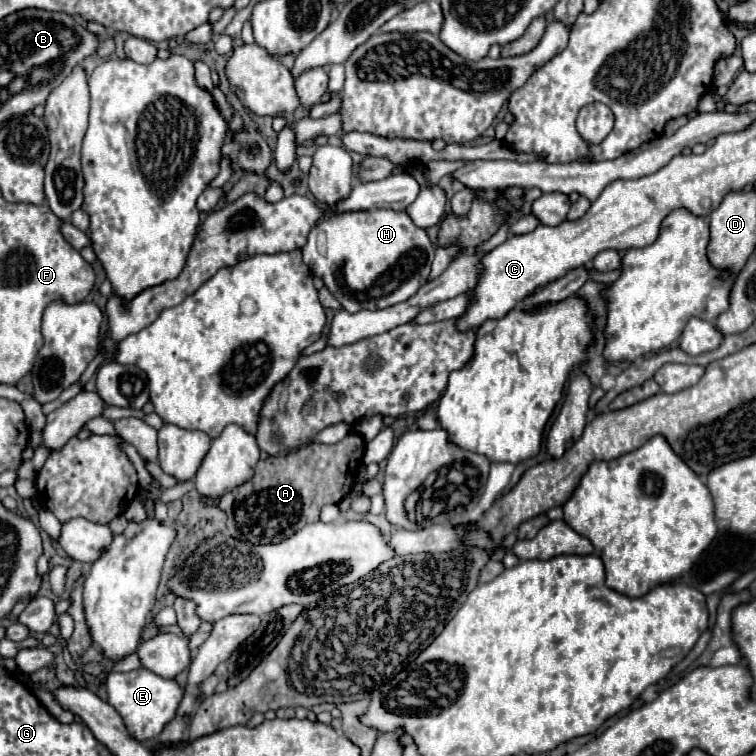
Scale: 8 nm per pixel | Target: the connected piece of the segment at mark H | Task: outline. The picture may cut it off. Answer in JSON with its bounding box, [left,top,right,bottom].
[301,210,435,312]

